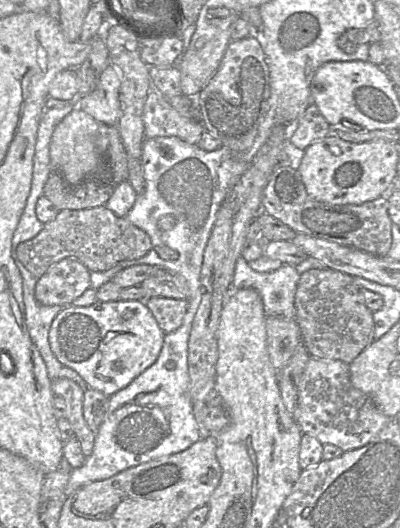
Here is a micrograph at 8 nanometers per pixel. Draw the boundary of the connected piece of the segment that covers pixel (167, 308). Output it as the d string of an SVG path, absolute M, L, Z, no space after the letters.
M152 297L146 301L159 327L165 334L177 330L183 323L188 301L164 297Z

